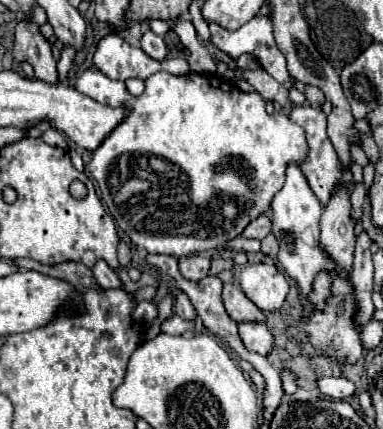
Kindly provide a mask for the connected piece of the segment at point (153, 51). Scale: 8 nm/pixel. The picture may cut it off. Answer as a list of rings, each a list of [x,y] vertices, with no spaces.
[[[147,31],[147,33],[141,37],[141,49],[143,49],[151,59],[157,59],[157,61],[165,59],[165,55],[167,55],[165,41],[163,41],[159,35],[155,35],[153,31]]]

